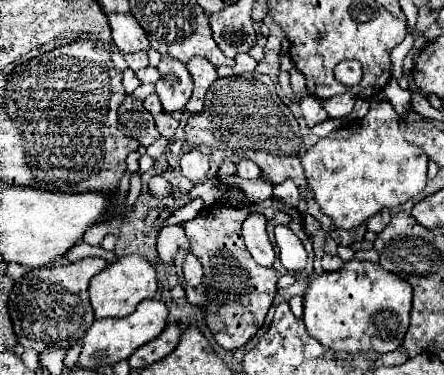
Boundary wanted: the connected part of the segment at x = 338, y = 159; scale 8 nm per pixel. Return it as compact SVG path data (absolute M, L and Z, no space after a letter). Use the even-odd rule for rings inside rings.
M372 101L370 111L364 119L354 121L350 127L344 127L334 131L326 139L318 139L318 143L304 155L302 167L306 171L306 179L310 187L314 189L314 199L318 201L324 215L332 217L336 227L342 229L354 229L366 219L370 219L380 209L388 207L394 209L414 195L418 195L426 187L426 171L428 171L428 157L426 153L408 143L404 135L398 129L400 115L394 111L394 107L386 103Z

